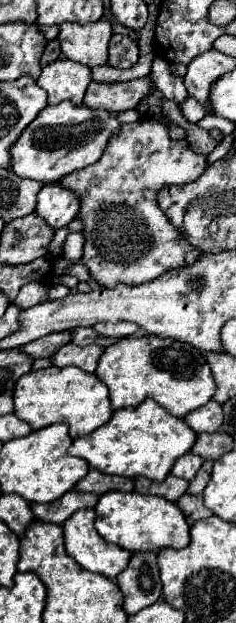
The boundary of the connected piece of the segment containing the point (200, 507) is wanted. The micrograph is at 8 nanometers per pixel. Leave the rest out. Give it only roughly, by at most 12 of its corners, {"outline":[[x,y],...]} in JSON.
{"outline":[[184,493],[176,505],[190,523],[206,519],[212,511],[200,495]]}

